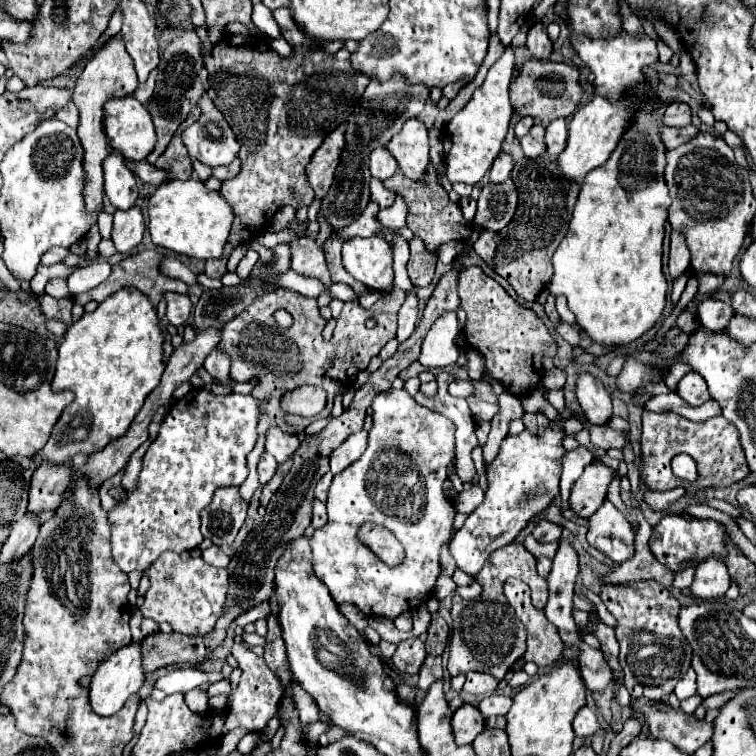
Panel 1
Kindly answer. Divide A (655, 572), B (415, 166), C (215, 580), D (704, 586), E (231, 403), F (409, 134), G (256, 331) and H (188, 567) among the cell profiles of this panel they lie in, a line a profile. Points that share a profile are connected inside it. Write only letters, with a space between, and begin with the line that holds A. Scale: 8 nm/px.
A
B F
C H
D
E
G

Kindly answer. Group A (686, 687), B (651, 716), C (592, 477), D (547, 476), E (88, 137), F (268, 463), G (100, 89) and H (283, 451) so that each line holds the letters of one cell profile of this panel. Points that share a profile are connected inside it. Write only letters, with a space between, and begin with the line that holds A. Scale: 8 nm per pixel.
A
B
C
D
E G
F
H

